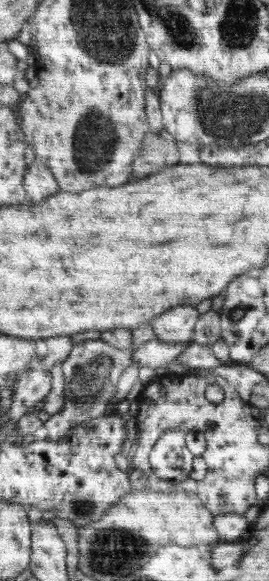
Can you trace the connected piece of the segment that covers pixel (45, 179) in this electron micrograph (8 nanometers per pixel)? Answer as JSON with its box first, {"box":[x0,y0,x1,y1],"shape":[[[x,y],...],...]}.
{"box":[23,160,59,202],"shape":[[[35,160],[25,170],[23,176],[23,188],[27,193],[27,202],[41,202],[47,196],[59,192],[59,186],[51,169],[45,165],[45,161]]]}

